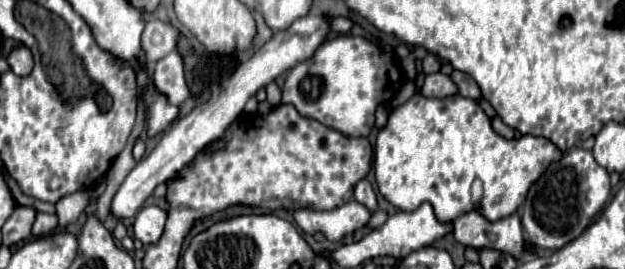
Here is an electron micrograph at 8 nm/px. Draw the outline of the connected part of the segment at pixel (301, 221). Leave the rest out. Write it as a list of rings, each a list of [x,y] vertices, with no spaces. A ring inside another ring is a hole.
[[[348,201],[346,205],[326,213],[318,213],[310,209],[294,209],[292,215],[302,231],[310,235],[322,231],[326,239],[340,241],[344,235],[350,235],[352,231],[366,227],[372,217],[372,211],[368,211],[358,201]]]

